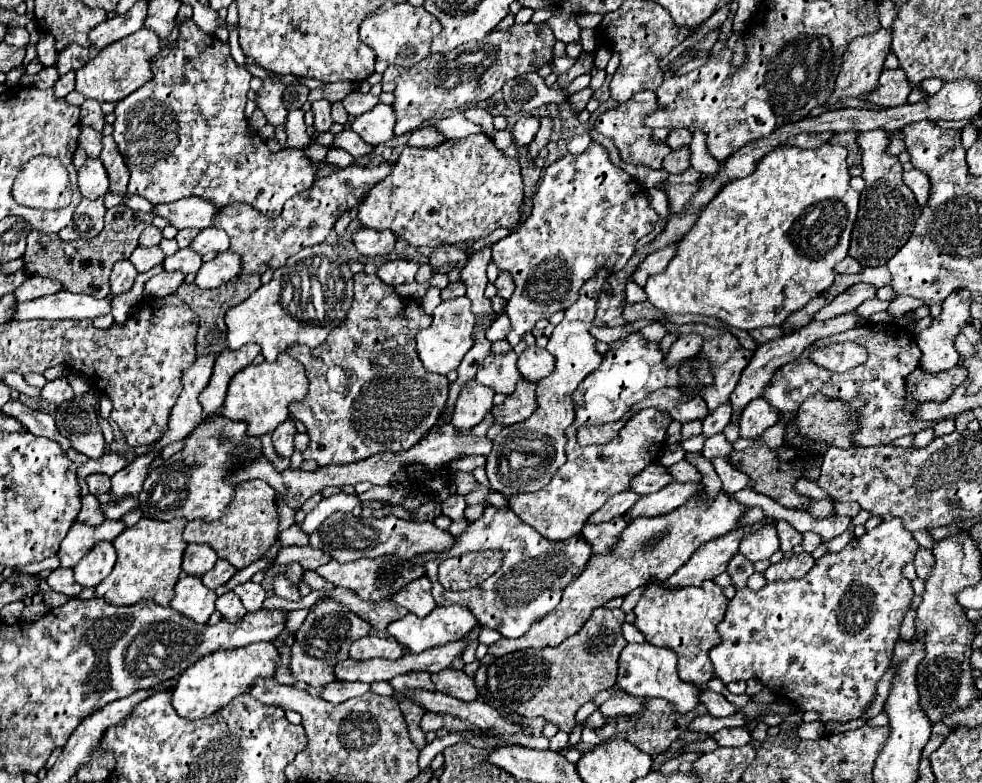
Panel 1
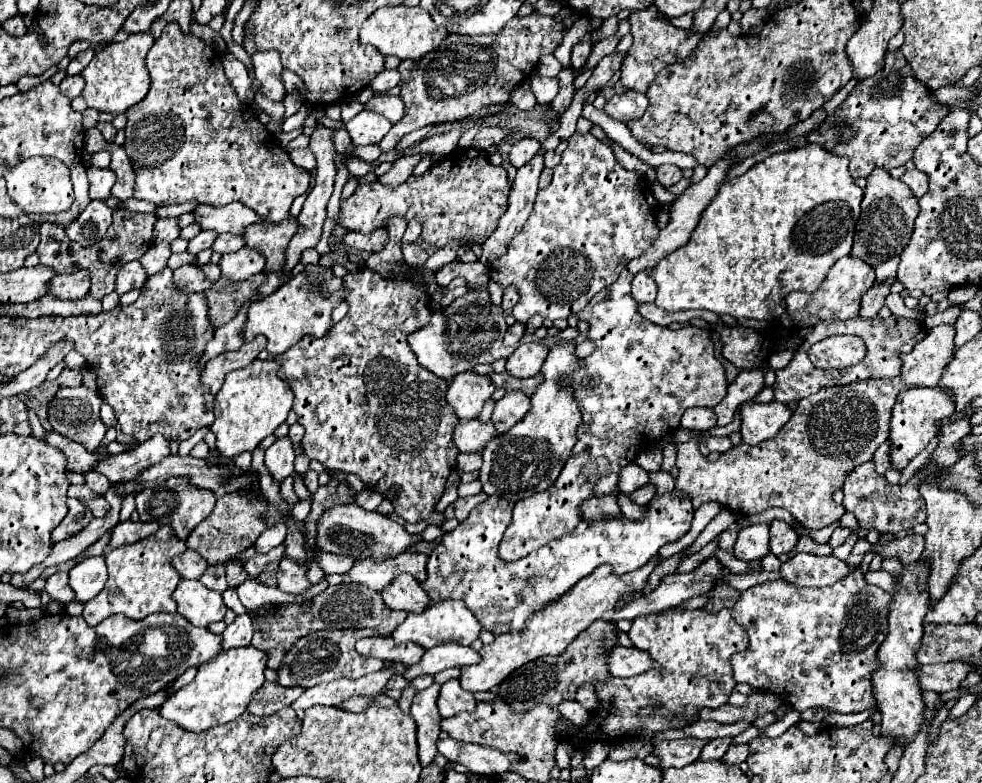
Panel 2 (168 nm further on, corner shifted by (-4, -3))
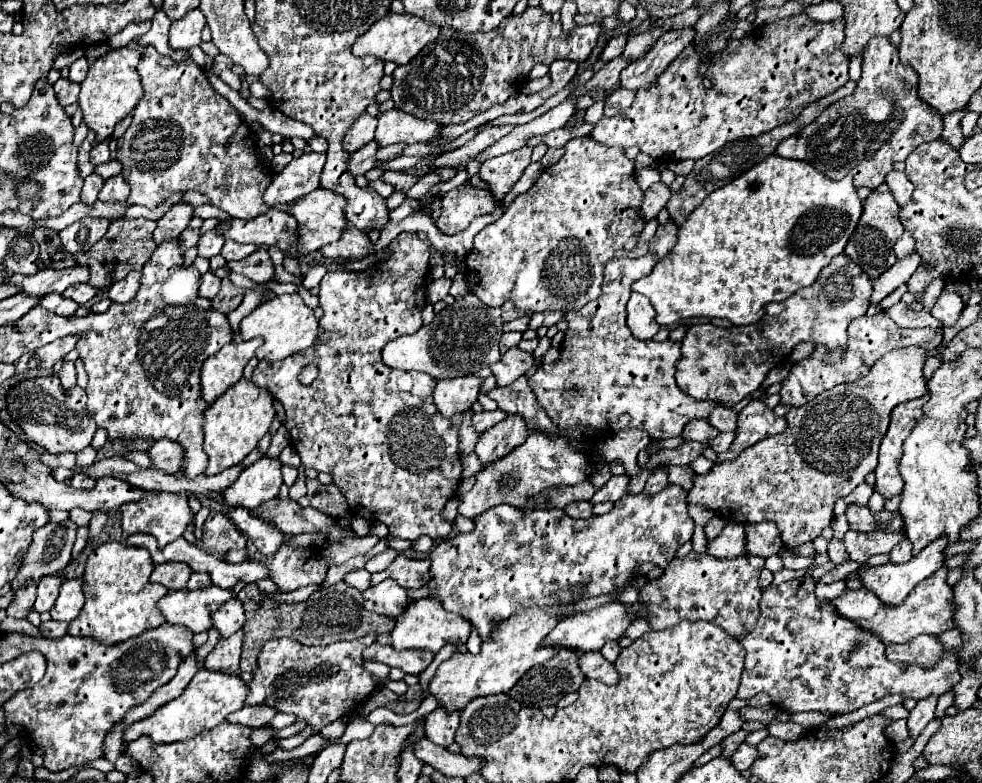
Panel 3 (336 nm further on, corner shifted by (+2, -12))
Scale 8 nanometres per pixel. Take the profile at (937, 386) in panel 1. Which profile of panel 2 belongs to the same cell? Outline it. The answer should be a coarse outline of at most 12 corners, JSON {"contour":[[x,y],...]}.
{"contour":[[943,387],[899,393],[891,463],[907,467],[955,413]]}

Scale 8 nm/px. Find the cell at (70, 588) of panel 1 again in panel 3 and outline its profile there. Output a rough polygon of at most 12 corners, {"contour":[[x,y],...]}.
{"contour":[[45,576],[37,588],[35,610],[49,612],[61,578]]}

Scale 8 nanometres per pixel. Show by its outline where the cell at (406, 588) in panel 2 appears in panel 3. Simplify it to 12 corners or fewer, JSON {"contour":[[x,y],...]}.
{"contour":[[391,578],[363,592],[369,612],[399,616],[409,598]]}

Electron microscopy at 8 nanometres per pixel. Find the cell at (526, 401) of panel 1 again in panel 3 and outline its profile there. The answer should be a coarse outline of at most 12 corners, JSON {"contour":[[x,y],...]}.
{"contour":[[511,414],[481,434],[475,446],[483,466],[527,440],[523,418]]}

